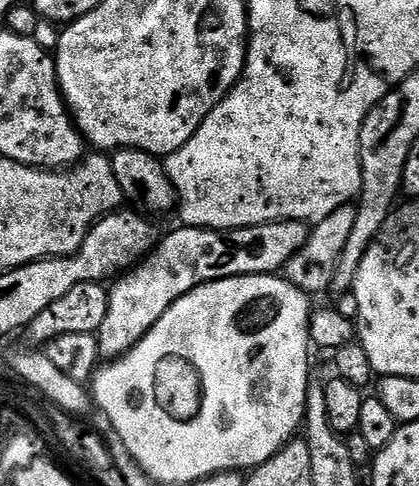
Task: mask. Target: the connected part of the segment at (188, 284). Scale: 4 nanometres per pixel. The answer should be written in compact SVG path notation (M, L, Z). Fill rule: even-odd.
M275 220L229 232L176 226L135 268L123 273L108 288L110 310L106 310L106 319L98 333L101 357L108 362L119 360L153 328L166 310L170 310L170 306L174 306L174 302L178 302L178 298L190 294L190 290L198 286L235 276L279 273L290 258L306 246L309 235L309 225L300 220Z

